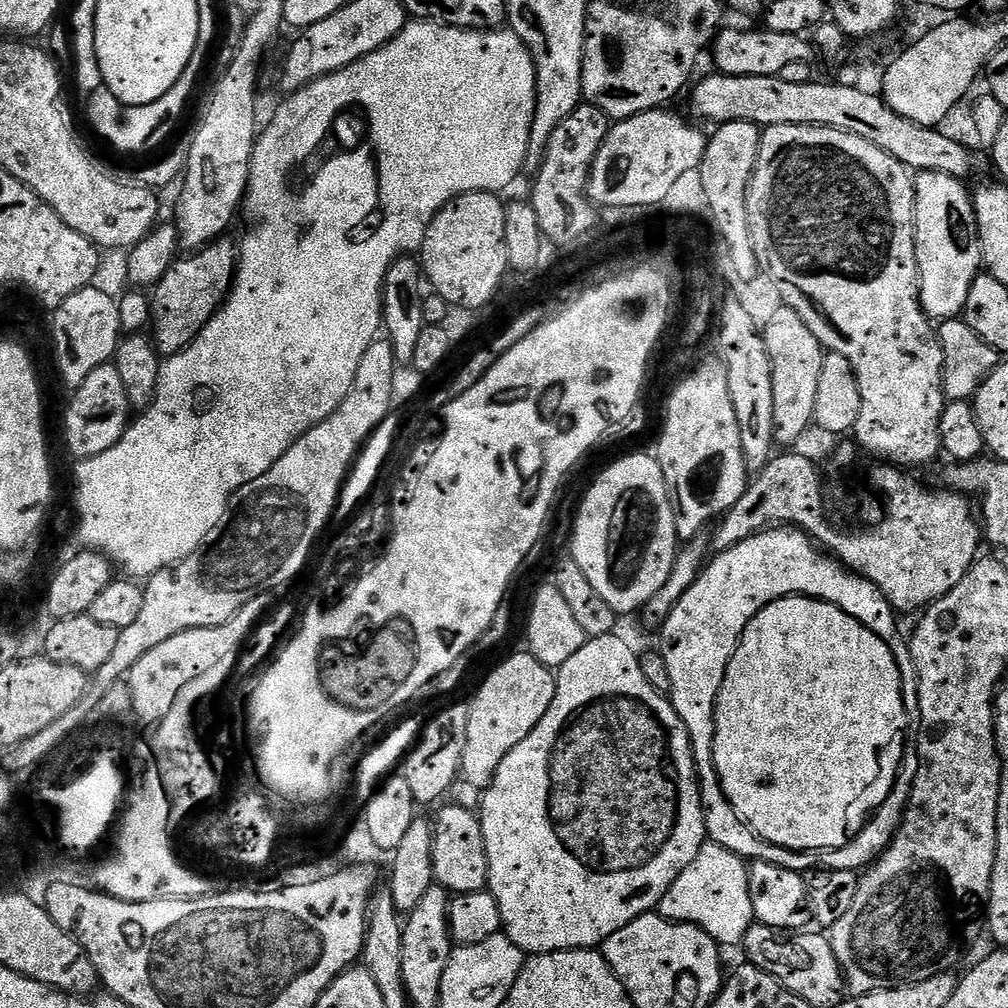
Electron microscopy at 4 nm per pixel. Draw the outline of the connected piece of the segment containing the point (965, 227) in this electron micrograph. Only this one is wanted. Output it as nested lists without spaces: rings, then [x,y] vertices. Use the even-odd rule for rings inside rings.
[[[921,172],[915,177],[914,183],[916,185],[916,257],[918,258],[918,270],[920,271],[920,305],[924,307],[924,312],[929,320],[933,322],[954,320],[963,313],[966,298],[970,294],[970,286],[974,282],[974,278],[981,275],[984,259],[980,249],[980,239],[978,238],[978,222],[972,205],[972,192],[969,189],[964,189],[966,187],[965,181],[955,180],[950,174],[942,174],[941,172]]]

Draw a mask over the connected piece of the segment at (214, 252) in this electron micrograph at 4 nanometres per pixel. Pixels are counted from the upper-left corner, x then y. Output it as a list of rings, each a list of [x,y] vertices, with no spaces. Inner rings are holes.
[[[228,238],[207,244],[199,252],[193,252],[177,259],[170,270],[162,277],[151,293],[152,323],[150,335],[156,341],[156,349],[161,357],[178,354],[205,328],[216,309],[228,298],[232,281],[236,279],[238,248]]]

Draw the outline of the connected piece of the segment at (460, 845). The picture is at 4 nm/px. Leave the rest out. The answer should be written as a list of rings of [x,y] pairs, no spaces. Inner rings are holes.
[[[449,803],[447,807],[434,819],[432,875],[435,883],[452,894],[483,892],[488,887],[488,859],[479,815],[454,803]]]

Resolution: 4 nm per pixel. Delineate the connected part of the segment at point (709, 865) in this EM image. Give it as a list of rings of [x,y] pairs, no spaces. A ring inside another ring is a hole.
[[[705,841],[698,858],[679,875],[660,900],[658,914],[667,920],[702,929],[721,946],[741,944],[755,923],[748,870],[749,865],[743,857],[717,843]]]

